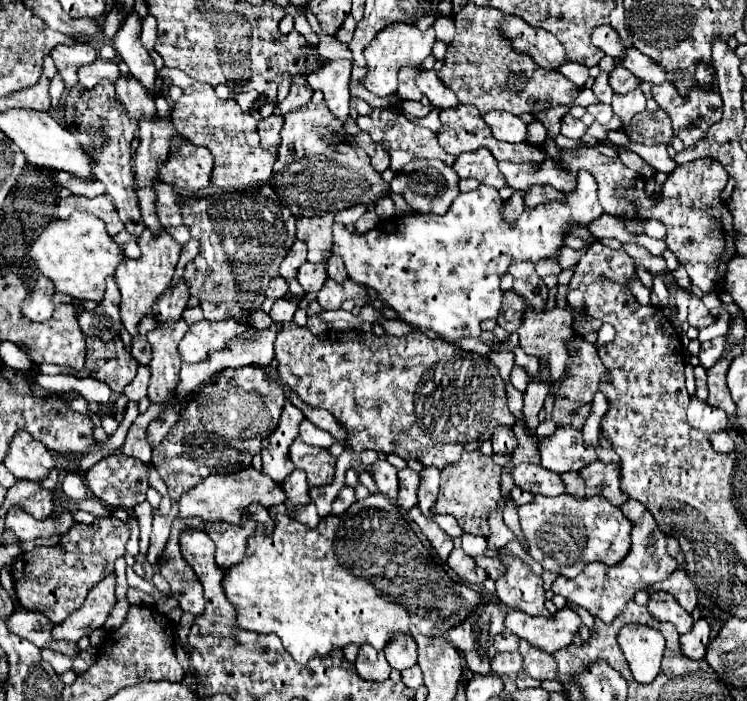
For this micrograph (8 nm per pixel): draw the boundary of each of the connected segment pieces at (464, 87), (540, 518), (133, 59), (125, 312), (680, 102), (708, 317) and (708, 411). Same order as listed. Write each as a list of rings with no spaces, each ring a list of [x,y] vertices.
[[[467,2],[453,16],[457,34],[447,46],[443,68],[439,72],[443,84],[457,94],[461,104],[475,106],[481,116],[491,110],[521,116],[525,112],[539,112],[559,104],[573,104],[579,88],[561,72],[543,70],[531,56],[517,52],[511,46],[511,40],[501,32],[501,20],[505,20],[501,10],[477,6],[473,2]]]
[[[569,494],[555,498],[535,496],[533,502],[519,506],[517,512],[523,536],[529,544],[529,556],[545,570],[559,576],[575,578],[583,566],[595,560],[605,566],[615,566],[625,558],[625,554],[629,554],[633,524],[625,518],[621,508],[613,504],[577,506],[577,498]]]
[[[133,10],[125,14],[113,38],[113,46],[119,52],[121,60],[129,66],[129,72],[153,94],[157,68],[141,42],[141,18]]]
[[[165,228],[161,234],[145,230],[137,242],[141,256],[137,260],[125,258],[125,264],[117,266],[117,284],[121,290],[121,320],[131,336],[137,336],[137,322],[143,314],[151,316],[151,304],[161,296],[161,292],[165,292],[165,288],[169,288],[181,254],[181,244]]]
[[[659,84],[651,88],[651,94],[659,108],[663,108],[673,120],[673,130],[685,146],[695,144],[707,134],[707,130],[721,120],[723,100],[717,92],[705,94],[693,90],[687,100],[683,100],[671,84]]]
[[[697,298],[695,302],[691,302],[691,308],[689,308],[689,318],[687,318],[687,322],[689,322],[689,326],[693,326],[693,328],[697,328],[697,330],[701,330],[701,328],[705,328],[705,326],[709,326],[709,324],[713,324],[717,318],[703,306],[703,302]]]
[[[691,396],[687,416],[689,416],[689,424],[705,434],[727,428],[727,414],[721,412],[721,408],[709,406],[705,400],[699,400],[697,396]]]

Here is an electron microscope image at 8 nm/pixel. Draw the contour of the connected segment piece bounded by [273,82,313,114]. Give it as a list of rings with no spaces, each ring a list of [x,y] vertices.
[[[293,82],[291,90],[289,90],[289,96],[283,102],[277,104],[273,114],[287,114],[287,112],[291,112],[299,106],[305,106],[311,100],[311,94],[313,94],[313,90],[309,86],[301,86],[301,84]]]

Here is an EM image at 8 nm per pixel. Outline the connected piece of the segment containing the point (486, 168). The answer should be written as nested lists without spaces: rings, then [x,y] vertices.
[[[485,148],[461,154],[455,160],[453,170],[459,174],[459,178],[475,178],[477,182],[493,186],[497,190],[505,186],[505,178],[501,176],[501,172],[497,168],[497,160]]]

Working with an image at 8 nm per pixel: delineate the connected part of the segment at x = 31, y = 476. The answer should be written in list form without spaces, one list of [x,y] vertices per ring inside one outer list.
[[[17,432],[17,436],[13,436],[3,464],[15,478],[33,482],[43,480],[55,466],[49,450],[41,442],[33,440],[27,432]]]

